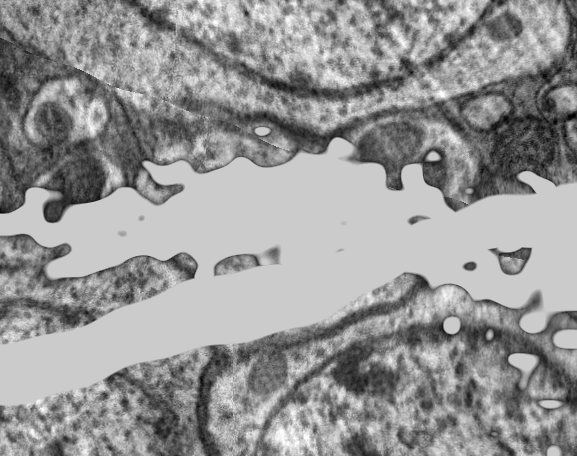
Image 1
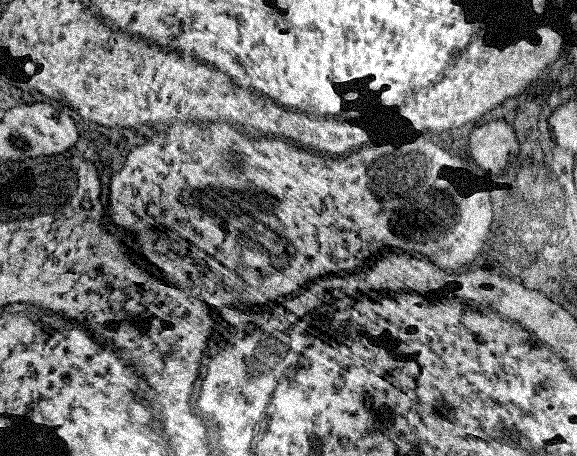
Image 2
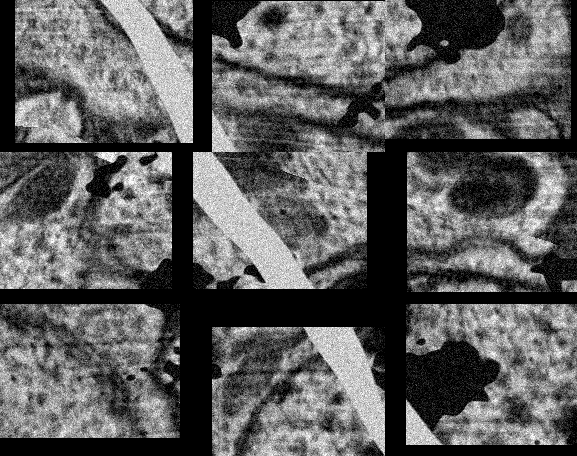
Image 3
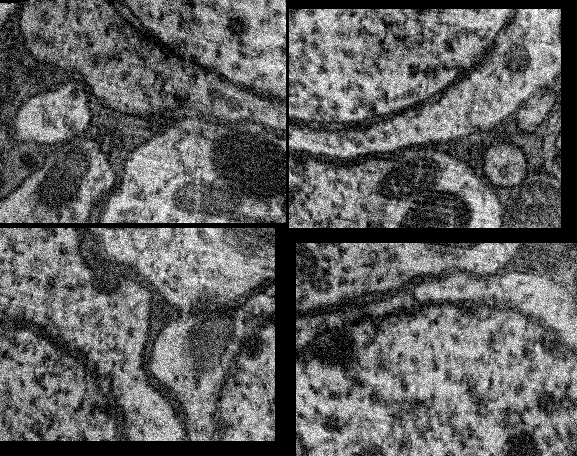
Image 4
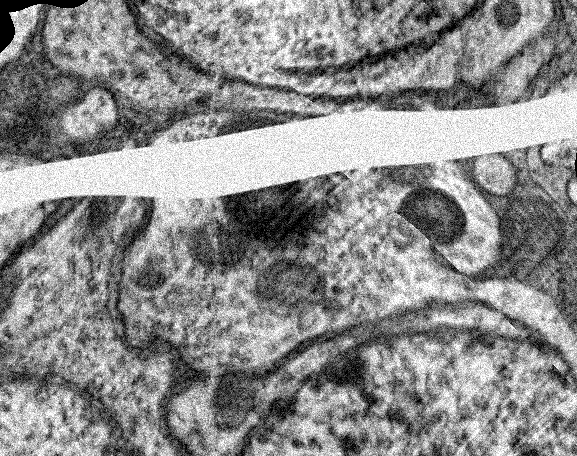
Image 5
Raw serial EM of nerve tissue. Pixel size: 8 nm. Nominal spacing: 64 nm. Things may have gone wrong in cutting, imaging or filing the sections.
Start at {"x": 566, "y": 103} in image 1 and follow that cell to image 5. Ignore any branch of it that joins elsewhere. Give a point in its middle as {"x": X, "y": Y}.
{"x": 566, "y": 148}

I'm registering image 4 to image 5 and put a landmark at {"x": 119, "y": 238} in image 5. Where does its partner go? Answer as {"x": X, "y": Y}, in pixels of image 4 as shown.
{"x": 87, "y": 197}

